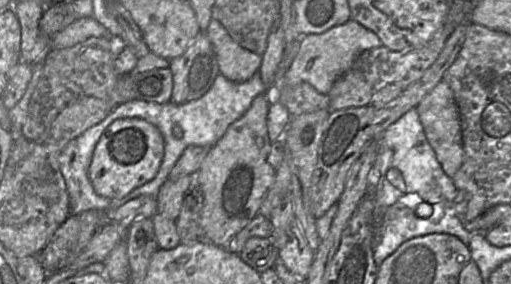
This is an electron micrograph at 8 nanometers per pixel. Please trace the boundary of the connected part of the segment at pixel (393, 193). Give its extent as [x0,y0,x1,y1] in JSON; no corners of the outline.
[369,154,472,266]

